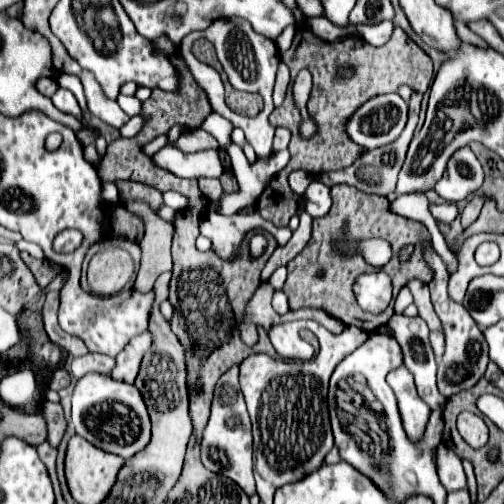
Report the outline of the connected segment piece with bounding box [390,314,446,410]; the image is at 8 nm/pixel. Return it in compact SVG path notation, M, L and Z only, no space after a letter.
M394 314L390 320L390 328L402 348L404 366L416 380L418 396L432 410L440 410L446 404L446 398L436 388L436 360L428 342L426 322L420 316L406 318L402 314Z

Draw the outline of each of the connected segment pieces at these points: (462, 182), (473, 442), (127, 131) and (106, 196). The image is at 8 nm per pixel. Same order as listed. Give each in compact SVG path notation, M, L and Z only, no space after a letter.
M468 146L458 148L446 164L446 172L436 182L434 190L446 202L460 202L470 192L480 188L484 182L484 172L480 162L476 160L474 152Z
M462 412L458 416L458 432L474 450L484 447L489 440L489 429L484 420L472 412Z
M132 116L130 120L128 120L128 124L124 124L122 128L120 128L120 136L136 136L138 132L140 132L140 126L144 124L144 118L140 118L140 116Z
M114 182L102 184L102 202L106 202L108 206L114 206L118 202L118 190Z

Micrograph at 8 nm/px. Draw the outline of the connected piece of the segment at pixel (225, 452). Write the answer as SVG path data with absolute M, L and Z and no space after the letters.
M236 366L228 368L216 382L210 418L202 432L200 458L208 470L234 480L248 496L252 492L256 492L254 474L252 474L252 428L250 428L250 418L248 418L246 406L244 406L244 396L240 394Z

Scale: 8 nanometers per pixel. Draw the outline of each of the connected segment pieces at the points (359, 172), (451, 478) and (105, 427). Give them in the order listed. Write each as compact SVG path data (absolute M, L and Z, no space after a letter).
M412 90L412 96L410 96L410 112L408 112L408 124L404 128L404 132L400 134L398 140L394 140L392 144L388 146L380 146L380 148L374 148L374 150L368 150L368 152L362 152L350 166L342 168L342 170L334 170L334 172L328 172L326 176L318 176L326 186L336 186L336 184L350 184L362 192L368 192L368 194L380 194L380 196L386 196L386 194L392 194L394 192L394 186L396 186L396 178L398 178L398 172L400 172L400 166L404 162L404 154L408 150L408 144L412 140L412 134L416 130L416 124L418 124L418 112L420 112L420 100L422 100L422 94Z
M444 444L438 446L438 476L448 492L468 488L462 460Z
M90 372L76 382L72 392L72 424L78 436L122 458L130 458L150 442L150 418L140 392L132 384L112 380L108 374Z

